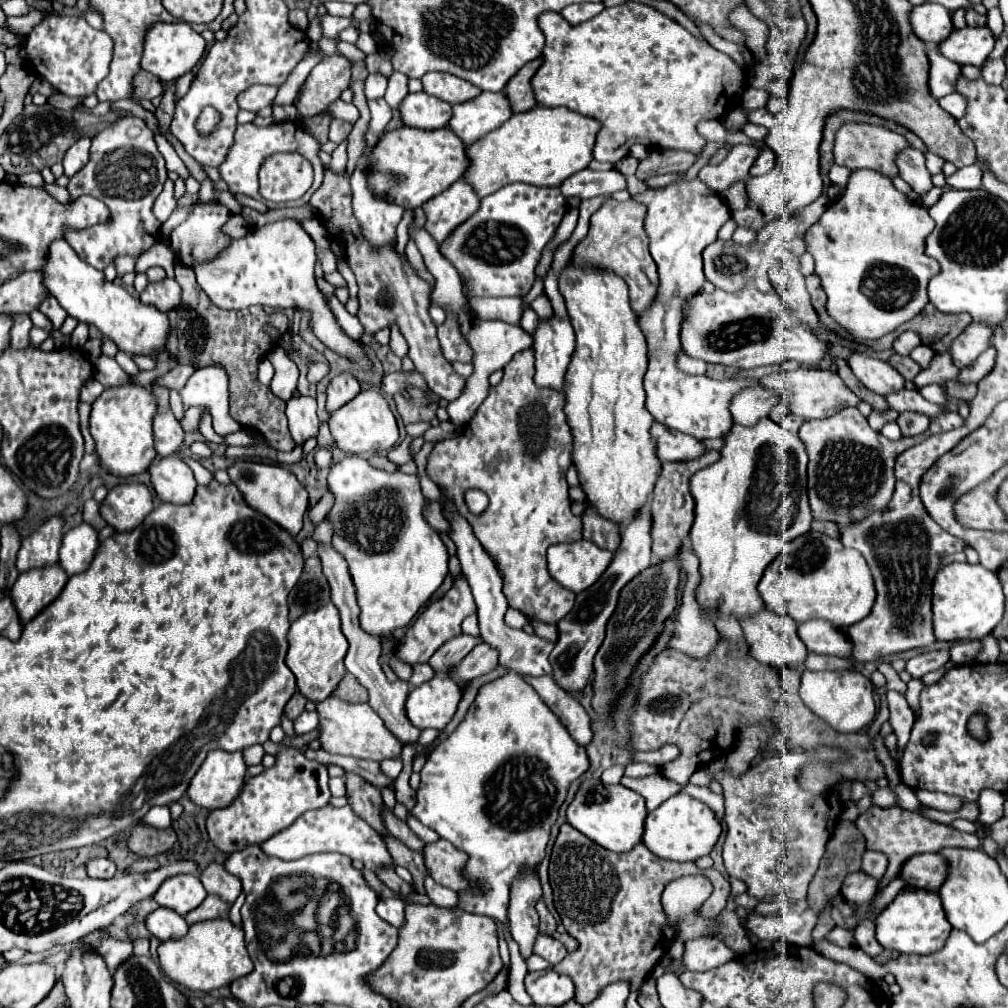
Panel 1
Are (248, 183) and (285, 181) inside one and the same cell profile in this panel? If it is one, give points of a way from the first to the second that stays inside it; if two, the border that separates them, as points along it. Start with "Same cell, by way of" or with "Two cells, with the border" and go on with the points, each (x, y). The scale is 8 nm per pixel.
Two cells, with the border (258, 174), (259, 192), (261, 196), (266, 201), (272, 201), (273, 203), (284, 203), (299, 200), (310, 189), (310, 186), (313, 182), (313, 177)

